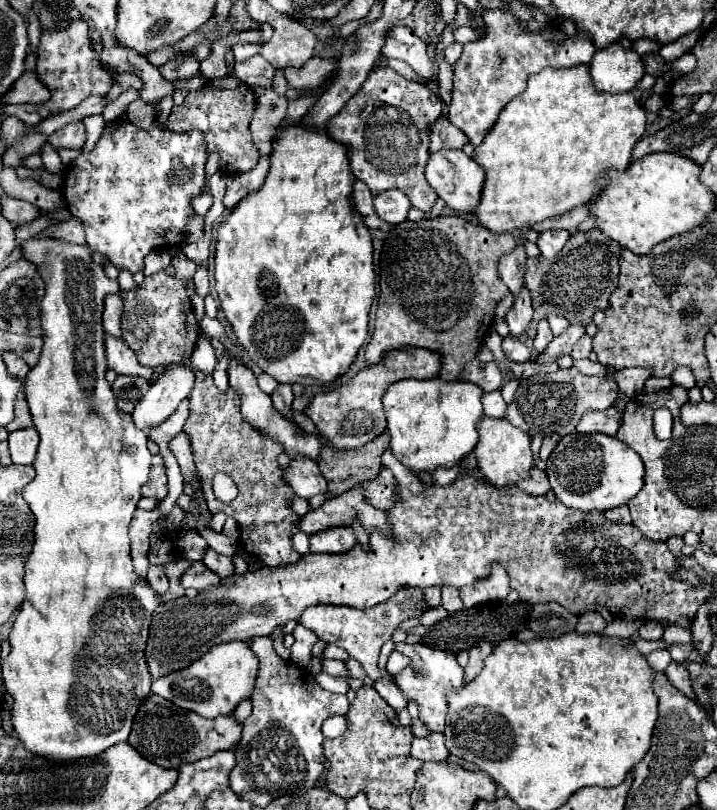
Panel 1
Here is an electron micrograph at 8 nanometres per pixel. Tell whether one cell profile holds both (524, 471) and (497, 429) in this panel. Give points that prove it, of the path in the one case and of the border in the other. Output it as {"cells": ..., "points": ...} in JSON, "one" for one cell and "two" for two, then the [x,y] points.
{"cells":"one","points":[[509,452]]}

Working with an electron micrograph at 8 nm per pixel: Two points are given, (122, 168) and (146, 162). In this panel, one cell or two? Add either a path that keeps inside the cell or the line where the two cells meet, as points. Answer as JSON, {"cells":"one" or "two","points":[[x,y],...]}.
{"cells":"one","points":[[134,162]]}

